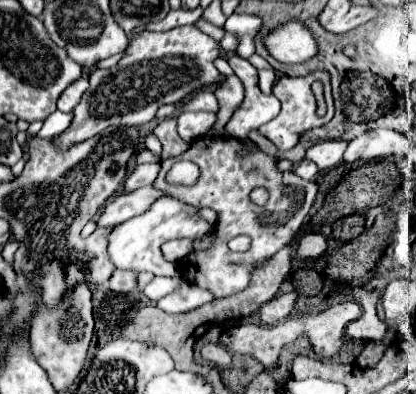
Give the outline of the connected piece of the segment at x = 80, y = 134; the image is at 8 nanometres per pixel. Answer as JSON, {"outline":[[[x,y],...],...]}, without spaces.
{"outline":[[[186,25],[186,27],[176,27],[172,31],[164,31],[164,33],[150,33],[144,31],[140,35],[136,35],[136,39],[132,39],[126,57],[122,57],[118,61],[118,65],[110,67],[110,69],[98,69],[94,67],[90,73],[90,87],[86,89],[86,93],[82,95],[80,103],[74,107],[72,115],[72,123],[66,131],[62,131],[60,135],[56,135],[52,139],[52,145],[58,151],[66,151],[68,147],[82,143],[94,135],[98,135],[100,131],[104,131],[110,125],[116,127],[140,127],[146,125],[148,121],[154,119],[156,111],[160,105],[166,103],[180,103],[188,93],[204,87],[204,85],[212,85],[216,81],[220,81],[220,73],[214,67],[214,59],[218,57],[218,43],[208,37],[206,33],[202,33],[196,25]]]}

